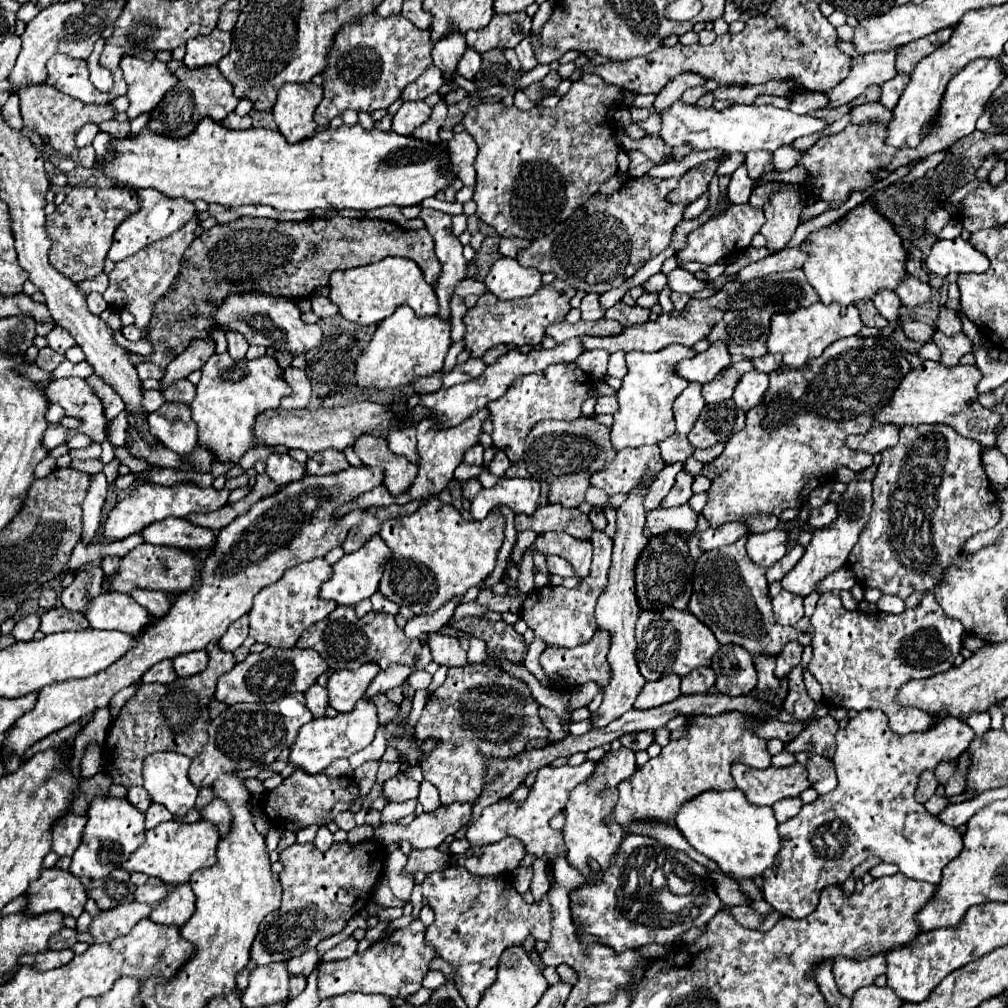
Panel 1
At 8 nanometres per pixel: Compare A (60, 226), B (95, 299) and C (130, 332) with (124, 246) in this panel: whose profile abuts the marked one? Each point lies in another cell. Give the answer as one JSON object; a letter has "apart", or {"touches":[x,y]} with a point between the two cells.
{"A":{"touches":[123,221]},"B":"apart","C":"apart"}

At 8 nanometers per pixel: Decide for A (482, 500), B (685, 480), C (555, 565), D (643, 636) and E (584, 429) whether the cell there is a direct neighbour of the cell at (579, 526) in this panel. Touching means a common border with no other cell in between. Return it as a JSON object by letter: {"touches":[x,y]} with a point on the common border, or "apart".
{"A":{"touches":[528,513]},"B":"apart","C":"apart","D":"apart","E":{"touches":[563,505]}}

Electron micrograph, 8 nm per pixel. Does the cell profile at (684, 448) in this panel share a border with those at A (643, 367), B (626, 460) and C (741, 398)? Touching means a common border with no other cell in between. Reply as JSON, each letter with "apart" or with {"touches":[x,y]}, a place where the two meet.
{"A":{"touches":[665,438]},"B":{"touches":[660,454]},"C":"apart"}

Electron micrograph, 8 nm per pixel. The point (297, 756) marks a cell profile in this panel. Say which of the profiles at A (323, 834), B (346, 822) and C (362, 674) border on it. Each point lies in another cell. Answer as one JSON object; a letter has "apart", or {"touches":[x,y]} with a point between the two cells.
{"A":"apart","B":"apart","C":{"touches":[353,706]}}

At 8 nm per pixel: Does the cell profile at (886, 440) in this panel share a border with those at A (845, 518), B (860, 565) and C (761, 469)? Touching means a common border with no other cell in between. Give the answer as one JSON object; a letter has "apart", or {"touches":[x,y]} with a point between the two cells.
{"A":"apart","B":{"touches":[895,444]},"C":{"touches":[858,434]}}

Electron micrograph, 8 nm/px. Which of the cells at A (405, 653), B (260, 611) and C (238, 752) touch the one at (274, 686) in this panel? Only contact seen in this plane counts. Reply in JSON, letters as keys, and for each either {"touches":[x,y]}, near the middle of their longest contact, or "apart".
{"A":{"touches":[316,652]},"B":{"touches":[281,648]},"C":{"touches":[265,702]}}

